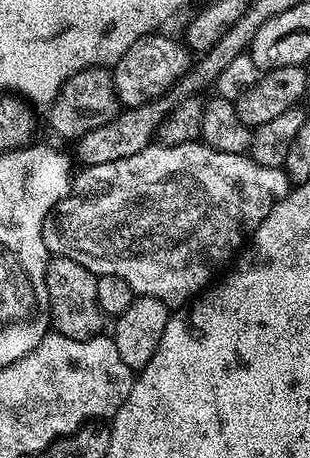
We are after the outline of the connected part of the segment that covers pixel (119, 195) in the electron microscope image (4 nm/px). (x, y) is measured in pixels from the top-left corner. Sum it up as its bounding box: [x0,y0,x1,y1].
[43,142,291,310]

